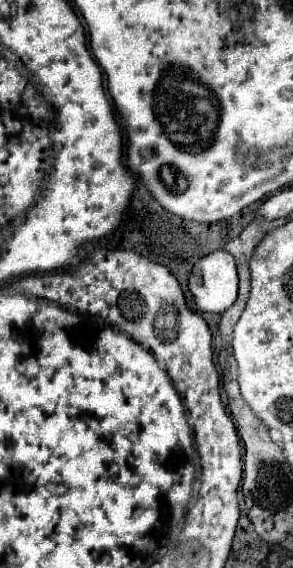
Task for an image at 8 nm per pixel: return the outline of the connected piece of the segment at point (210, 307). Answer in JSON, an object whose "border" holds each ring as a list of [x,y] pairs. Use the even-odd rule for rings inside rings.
{"border":[[[225,250],[203,256],[191,272],[189,290],[201,312],[223,314],[237,300],[235,258]]]}

